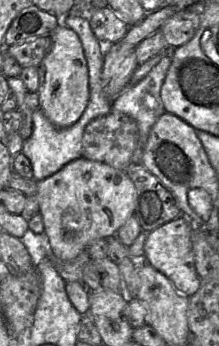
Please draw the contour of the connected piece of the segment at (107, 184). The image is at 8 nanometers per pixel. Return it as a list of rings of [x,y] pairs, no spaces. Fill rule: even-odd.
[[[83,157],[37,182],[35,193],[52,254],[64,261],[76,258],[97,239],[109,239],[135,214],[135,186],[126,171]]]

